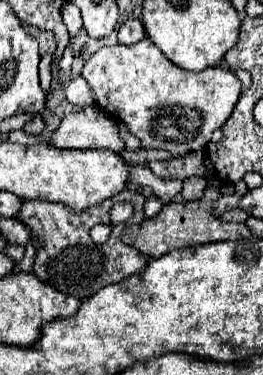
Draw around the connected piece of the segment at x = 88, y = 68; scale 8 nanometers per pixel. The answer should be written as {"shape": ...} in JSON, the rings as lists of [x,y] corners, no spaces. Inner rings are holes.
{"shape":[[[143,38],[133,46],[117,44],[101,48],[85,62],[83,78],[91,86],[95,104],[125,122],[129,132],[141,140],[143,148],[161,148],[171,152],[173,156],[185,156],[193,150],[203,150],[209,144],[211,134],[227,122],[233,106],[241,96],[241,82],[231,70],[221,66],[205,68],[201,72],[183,70],[171,64],[149,38]]]}

